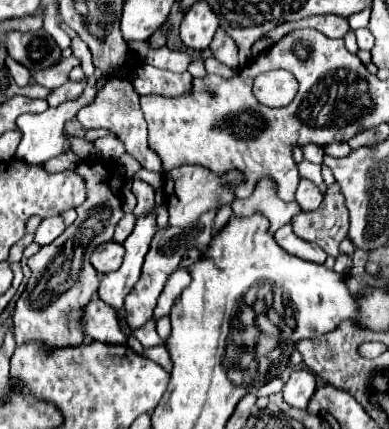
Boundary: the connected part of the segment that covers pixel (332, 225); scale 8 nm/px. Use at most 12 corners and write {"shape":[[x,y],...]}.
{"shape":[[338,185],[316,213],[298,213],[294,233],[340,255],[348,211]]}

